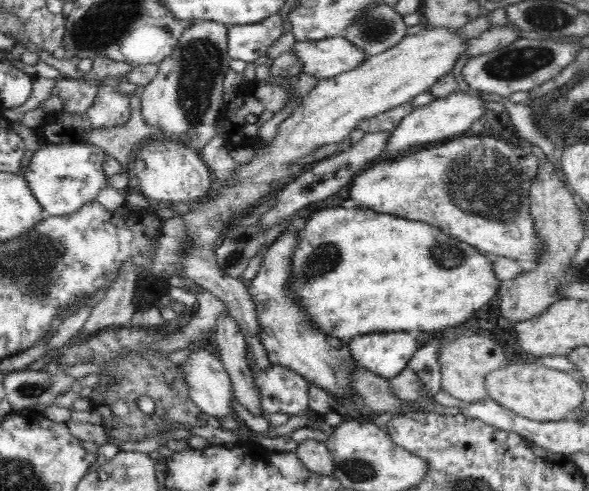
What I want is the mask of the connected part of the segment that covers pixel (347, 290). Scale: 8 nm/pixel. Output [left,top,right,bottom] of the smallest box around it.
[287,206,505,342]

